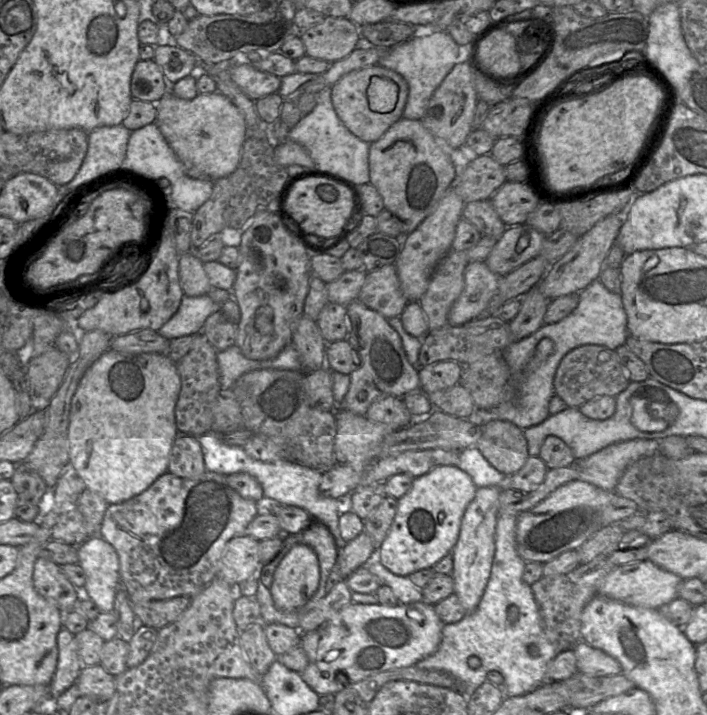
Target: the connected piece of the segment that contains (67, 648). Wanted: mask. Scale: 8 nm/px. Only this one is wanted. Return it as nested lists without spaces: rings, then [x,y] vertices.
[[[64,627],[57,635],[58,663],[49,684],[51,698],[57,698],[75,684],[83,668],[74,636]]]

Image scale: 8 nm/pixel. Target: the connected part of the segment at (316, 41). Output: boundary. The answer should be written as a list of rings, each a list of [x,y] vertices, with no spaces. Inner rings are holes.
[[[326,16],[321,23],[297,31],[306,55],[329,63],[349,56],[360,44],[360,28],[347,17]]]

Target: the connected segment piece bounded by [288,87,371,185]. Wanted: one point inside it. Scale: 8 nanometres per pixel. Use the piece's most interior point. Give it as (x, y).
(332, 146)

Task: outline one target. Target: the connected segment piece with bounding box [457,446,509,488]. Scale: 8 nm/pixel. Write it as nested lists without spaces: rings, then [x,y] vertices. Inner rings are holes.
[[[475,446],[460,452],[457,467],[466,472],[478,488],[509,486],[509,478],[495,469]]]

